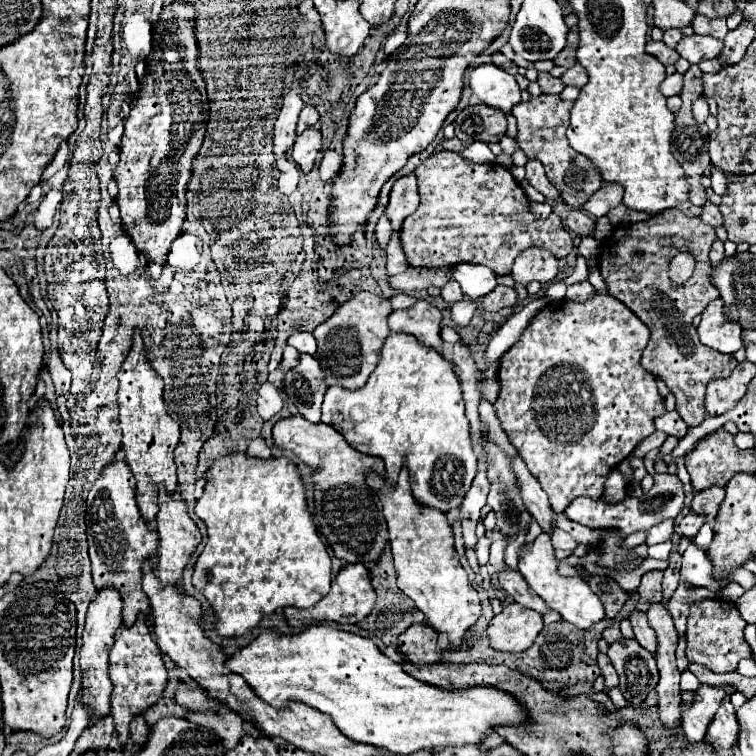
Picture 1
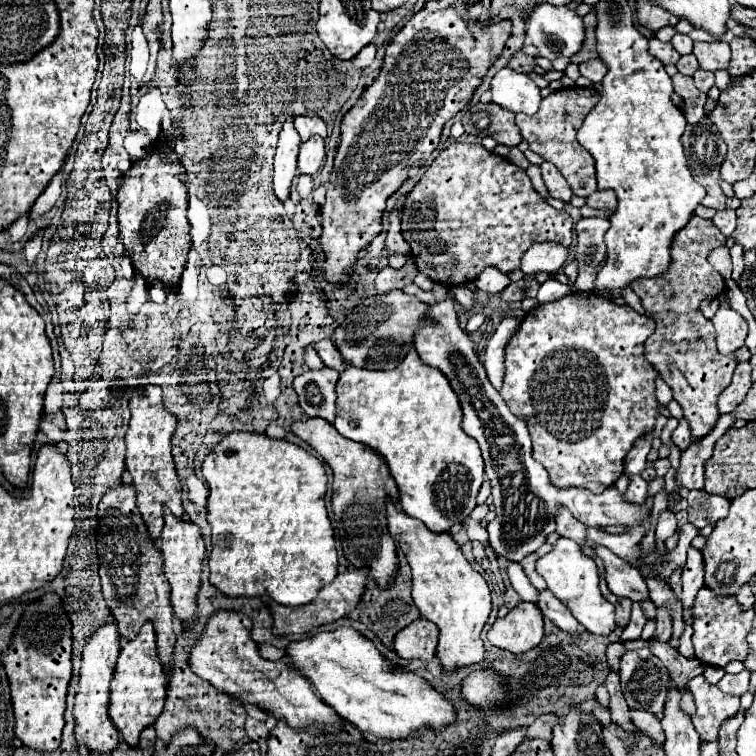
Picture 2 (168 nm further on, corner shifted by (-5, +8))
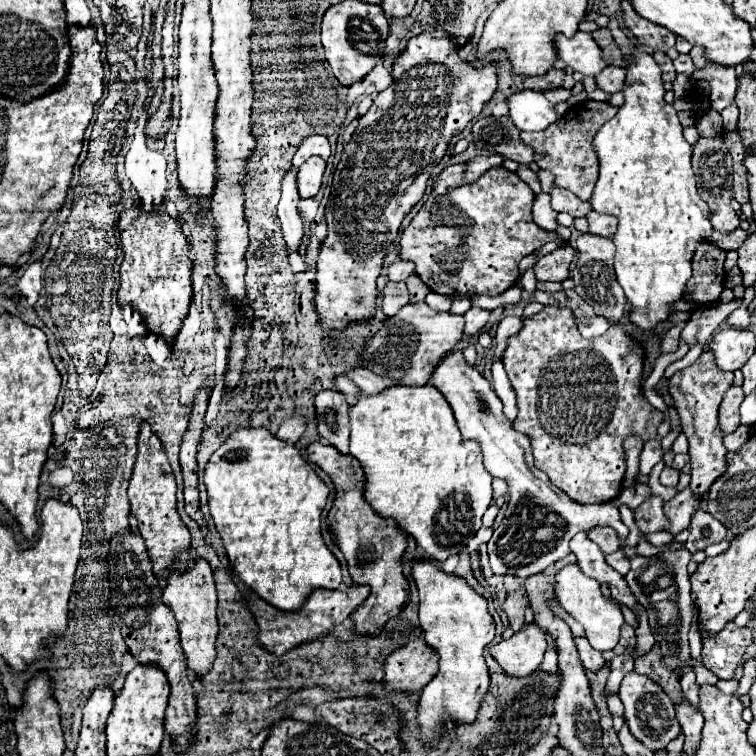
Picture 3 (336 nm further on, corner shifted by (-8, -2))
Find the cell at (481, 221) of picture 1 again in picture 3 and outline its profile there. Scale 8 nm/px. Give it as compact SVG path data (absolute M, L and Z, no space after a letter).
M465 164L447 166L433 182L429 198L423 202L417 216L401 234L399 258L415 264L415 274L437 294L445 296L499 296L509 290L519 278L519 262L527 254L539 250L549 240L557 240L555 232L541 230L531 218L533 192L515 174L503 166L491 168L477 182L463 184Z

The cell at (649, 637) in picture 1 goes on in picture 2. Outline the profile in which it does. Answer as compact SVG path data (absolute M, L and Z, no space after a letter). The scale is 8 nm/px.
M650 638L648 648L670 670L670 678L678 688L684 688L684 684L688 680L692 680L694 676L698 676L706 670L706 664L702 664L696 658L690 658L690 660L684 658L670 642L656 642L656 638Z

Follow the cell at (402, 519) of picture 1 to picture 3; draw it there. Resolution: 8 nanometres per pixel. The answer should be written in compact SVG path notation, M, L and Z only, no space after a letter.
M429 560L413 562L413 578L417 582L419 600L421 600L419 602L419 624L423 630L423 638L439 654L439 672L423 688L421 698L419 698L417 724L421 728L421 742L431 748L437 748L441 740L441 728L447 720L455 724L471 724L477 718L477 712L483 704L483 694L487 694L489 690L489 672L487 672L487 664L483 658L483 650L495 638L495 622L491 614L487 612L487 600L479 596L473 588L469 588L469 584L463 578L441 572L435 566L435 562L429 562Z

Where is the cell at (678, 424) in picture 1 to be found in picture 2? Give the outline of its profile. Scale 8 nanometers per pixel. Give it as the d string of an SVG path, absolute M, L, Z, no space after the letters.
M682 418L682 420L678 422L678 428L672 432L672 440L674 440L674 444L676 444L680 450L684 450L684 448L690 446L692 436L690 436L690 430L688 430L688 420Z

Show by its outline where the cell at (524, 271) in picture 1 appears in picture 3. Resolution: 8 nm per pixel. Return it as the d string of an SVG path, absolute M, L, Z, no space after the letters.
M561 244L553 252L545 254L535 264L537 280L547 280L547 282L567 280L569 278L569 264L573 260L573 254L575 254L575 250L569 244Z

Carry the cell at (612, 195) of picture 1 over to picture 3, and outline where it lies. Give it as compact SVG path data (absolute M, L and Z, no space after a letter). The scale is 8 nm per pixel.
M589 212L587 220L589 220L589 234L603 236L603 238L613 238L613 234L617 230L617 218L615 216Z

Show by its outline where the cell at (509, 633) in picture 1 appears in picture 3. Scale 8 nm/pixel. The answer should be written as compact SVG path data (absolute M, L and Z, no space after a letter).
M529 624L523 626L523 630L513 634L509 640L493 644L489 652L507 676L523 678L541 666L545 650L545 632L539 626Z

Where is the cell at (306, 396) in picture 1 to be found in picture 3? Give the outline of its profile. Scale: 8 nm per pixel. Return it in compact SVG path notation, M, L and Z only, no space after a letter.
M323 390L315 398L317 430L341 454L349 454L349 404L345 394Z

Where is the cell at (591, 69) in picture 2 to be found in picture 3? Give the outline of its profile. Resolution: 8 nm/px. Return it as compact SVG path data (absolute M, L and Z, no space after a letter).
M607 66L599 76L597 76L597 84L601 90L605 92L619 92L623 88L623 80L625 80L625 68L619 66Z

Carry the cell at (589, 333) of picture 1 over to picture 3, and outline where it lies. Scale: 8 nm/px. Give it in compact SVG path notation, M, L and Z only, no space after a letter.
M547 306L543 312L535 314L535 316L521 316L523 326L517 334L511 336L511 372L509 372L509 358L503 356L503 366L511 378L513 390L517 392L517 406L519 406L519 414L513 422L513 428L517 432L523 432L525 436L529 436L531 440L531 450L533 450L533 458L535 458L535 466L539 470L543 470L549 480L561 488L571 500L577 500L579 504L601 504L601 502L611 502L613 498L617 498L617 494L621 492L621 484L623 484L623 476L625 476L625 450L623 450L623 440L631 434L641 436L643 440L651 440L657 436L657 426L661 424L663 416L659 410L655 410L645 396L641 394L641 370L643 370L643 346L639 342L635 342L629 334L625 334L625 330L621 326L611 326L603 336L597 338L583 338L577 330L575 318L569 310L565 308L553 308Z

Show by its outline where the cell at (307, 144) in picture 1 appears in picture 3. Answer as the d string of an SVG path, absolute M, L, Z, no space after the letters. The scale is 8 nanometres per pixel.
M311 156L297 172L297 190L301 198L315 198L321 188L321 178L325 170L325 160Z

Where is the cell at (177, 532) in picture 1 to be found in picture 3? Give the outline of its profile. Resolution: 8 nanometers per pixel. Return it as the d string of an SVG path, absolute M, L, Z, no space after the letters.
M201 558L185 574L171 572L167 586L163 590L163 604L171 606L175 620L179 624L179 638L181 638L181 648L187 656L187 666L195 672L197 678L201 678L211 670L211 664L215 660L215 638L219 632L217 614L215 614L217 592L215 592L211 566Z

